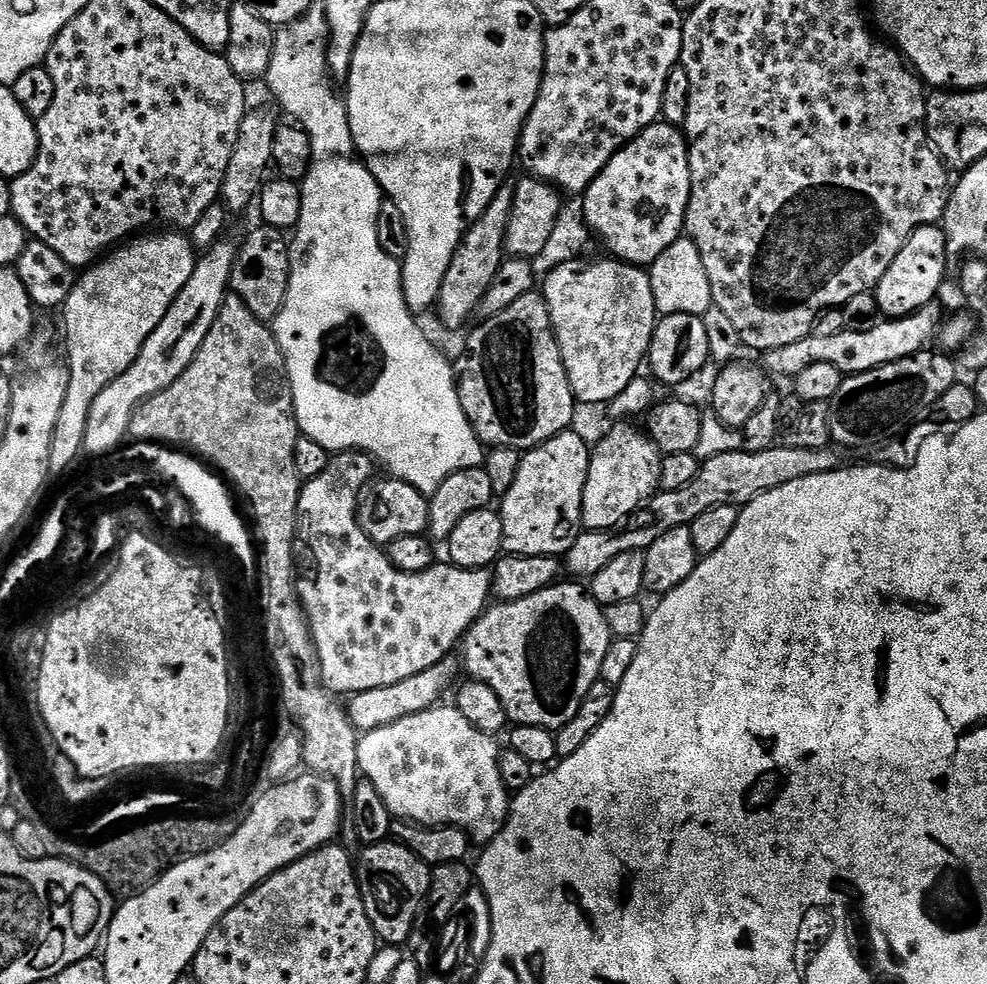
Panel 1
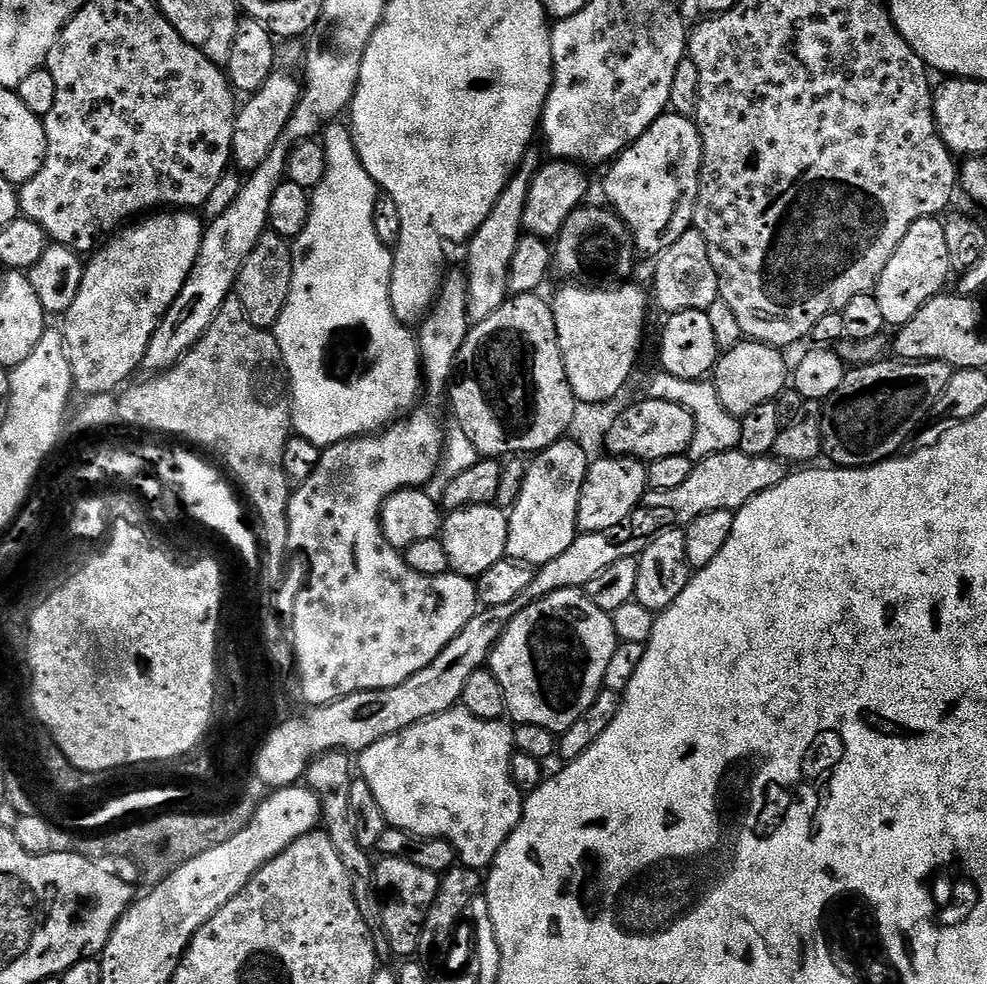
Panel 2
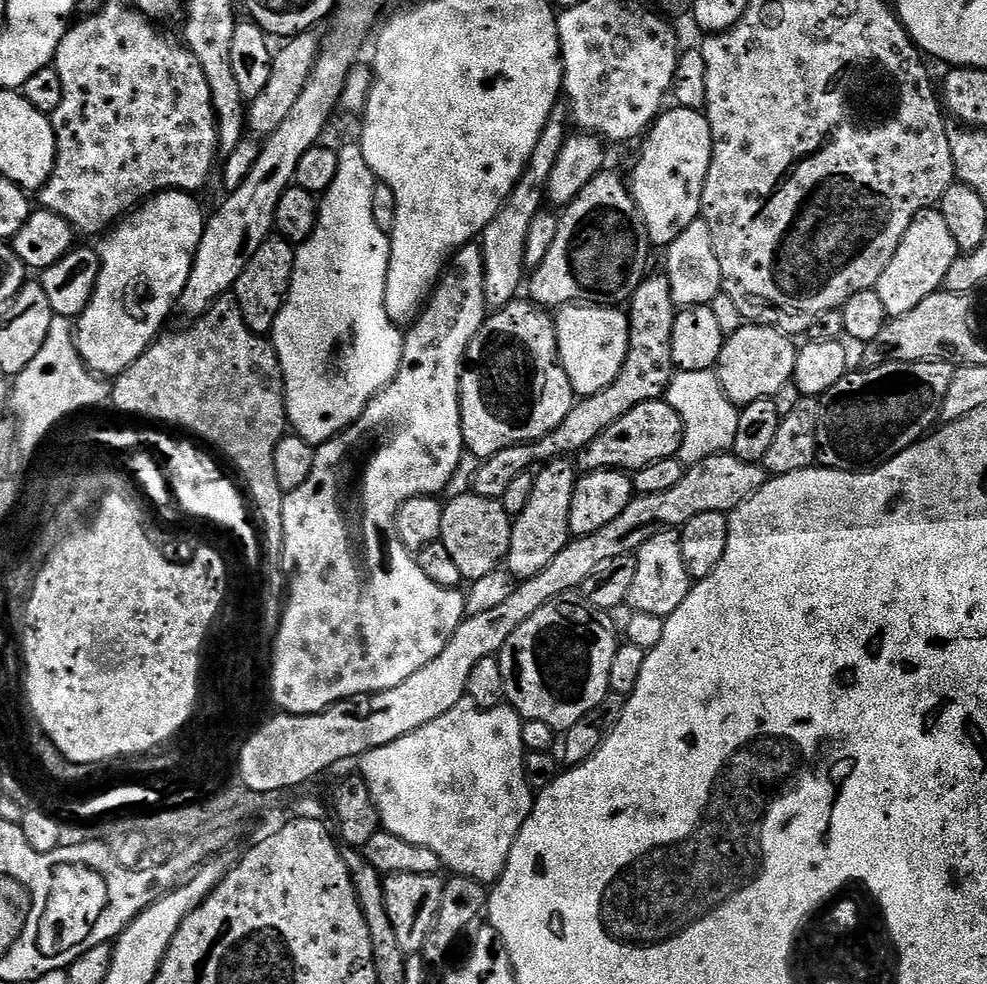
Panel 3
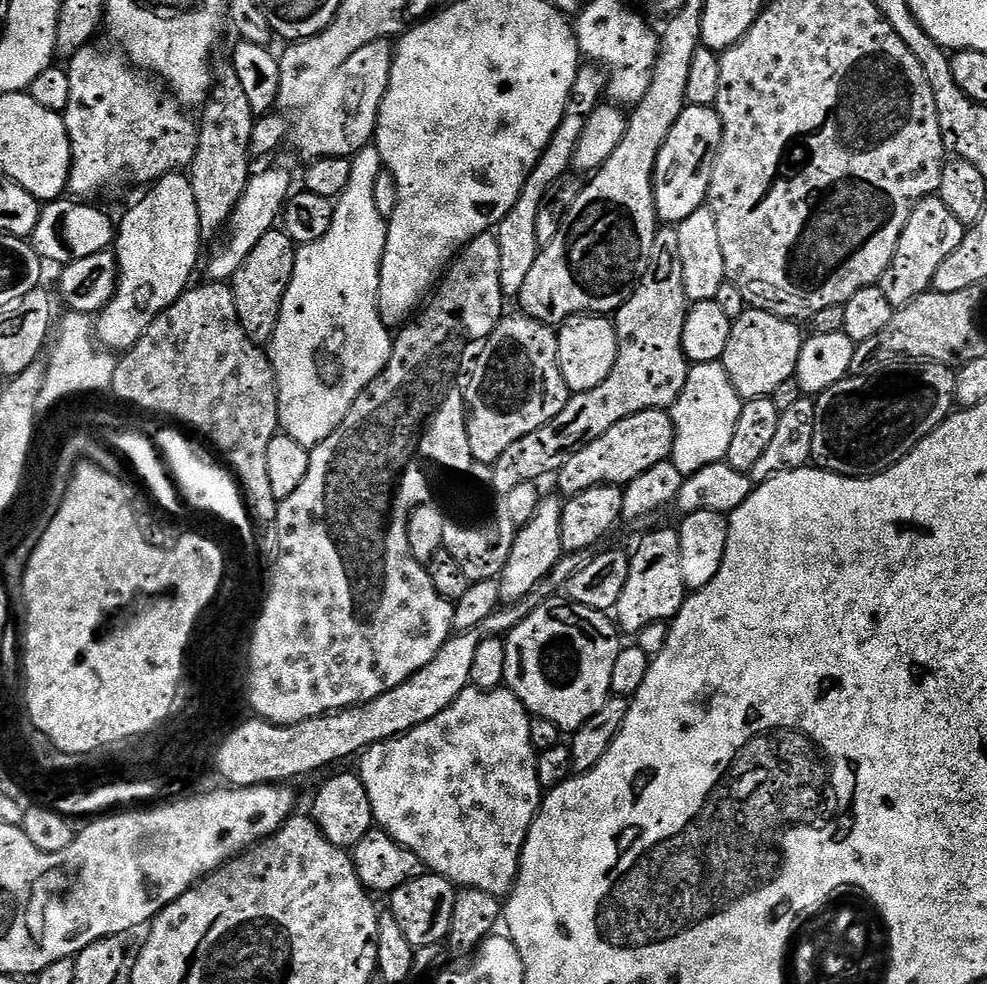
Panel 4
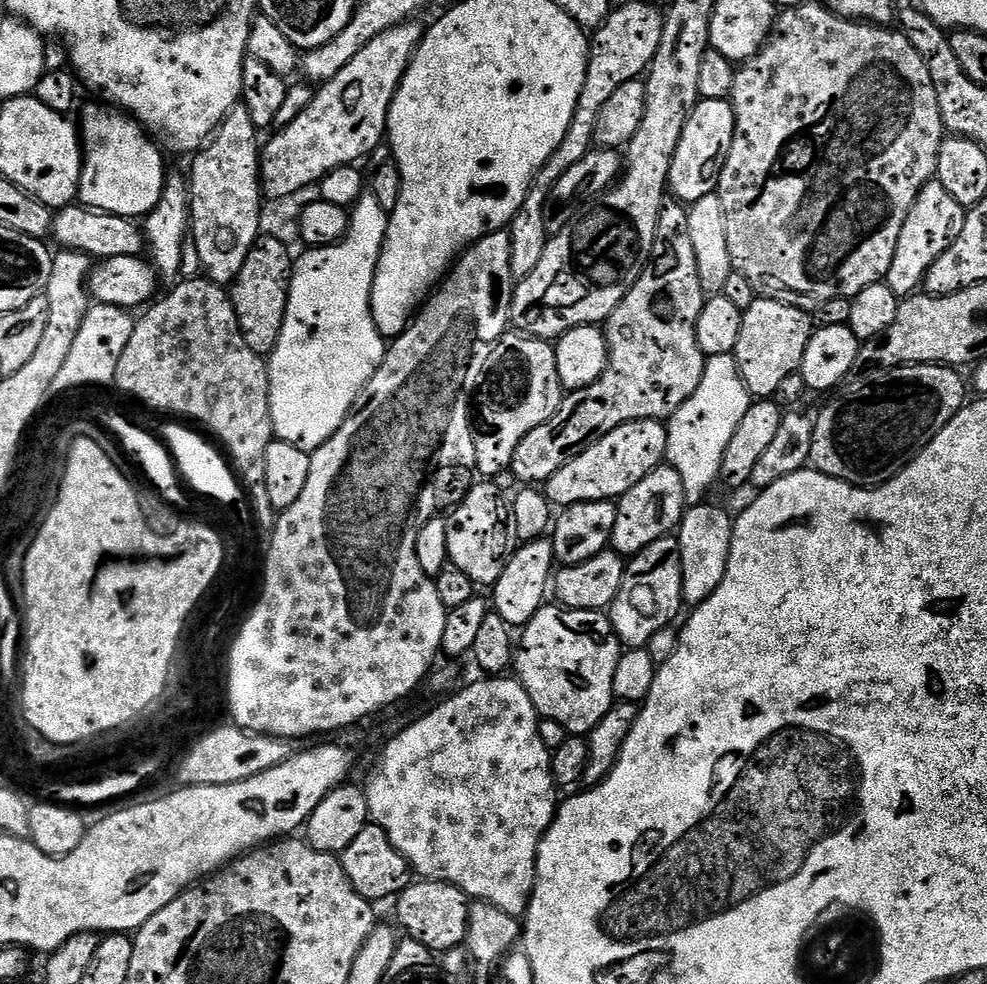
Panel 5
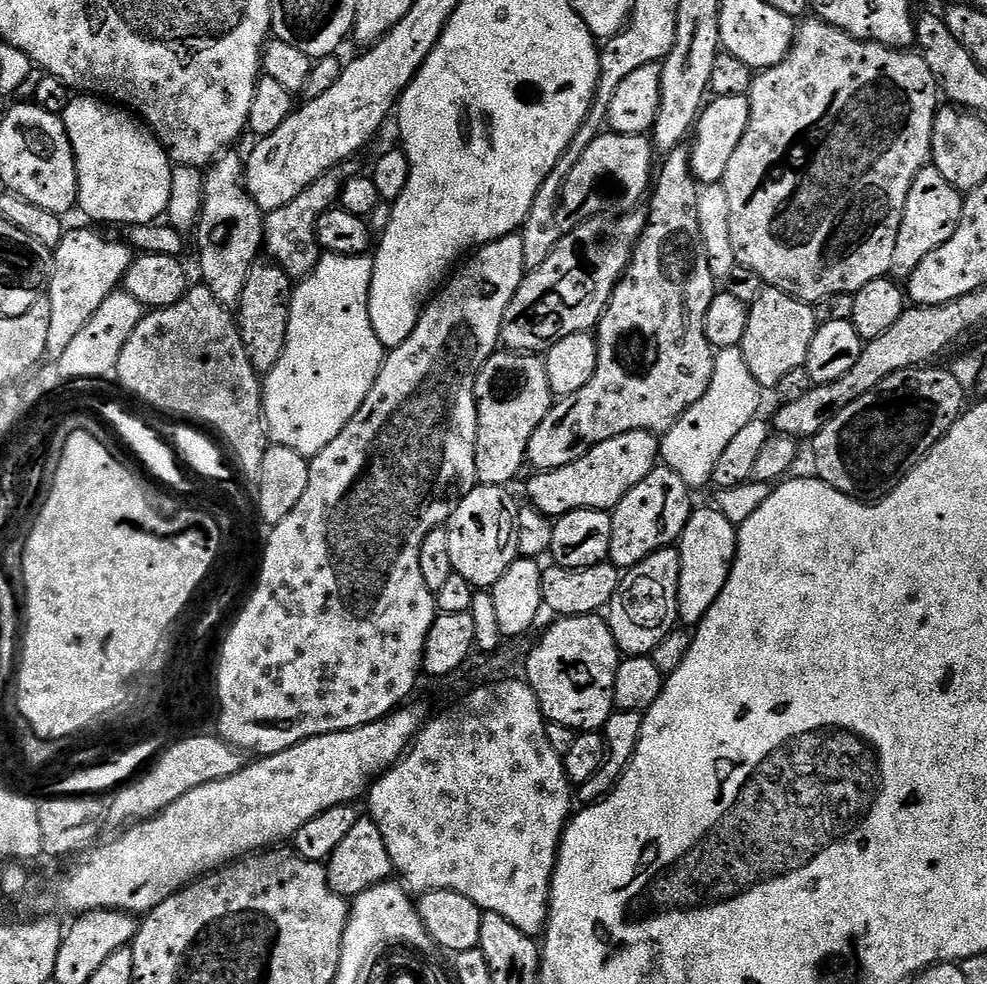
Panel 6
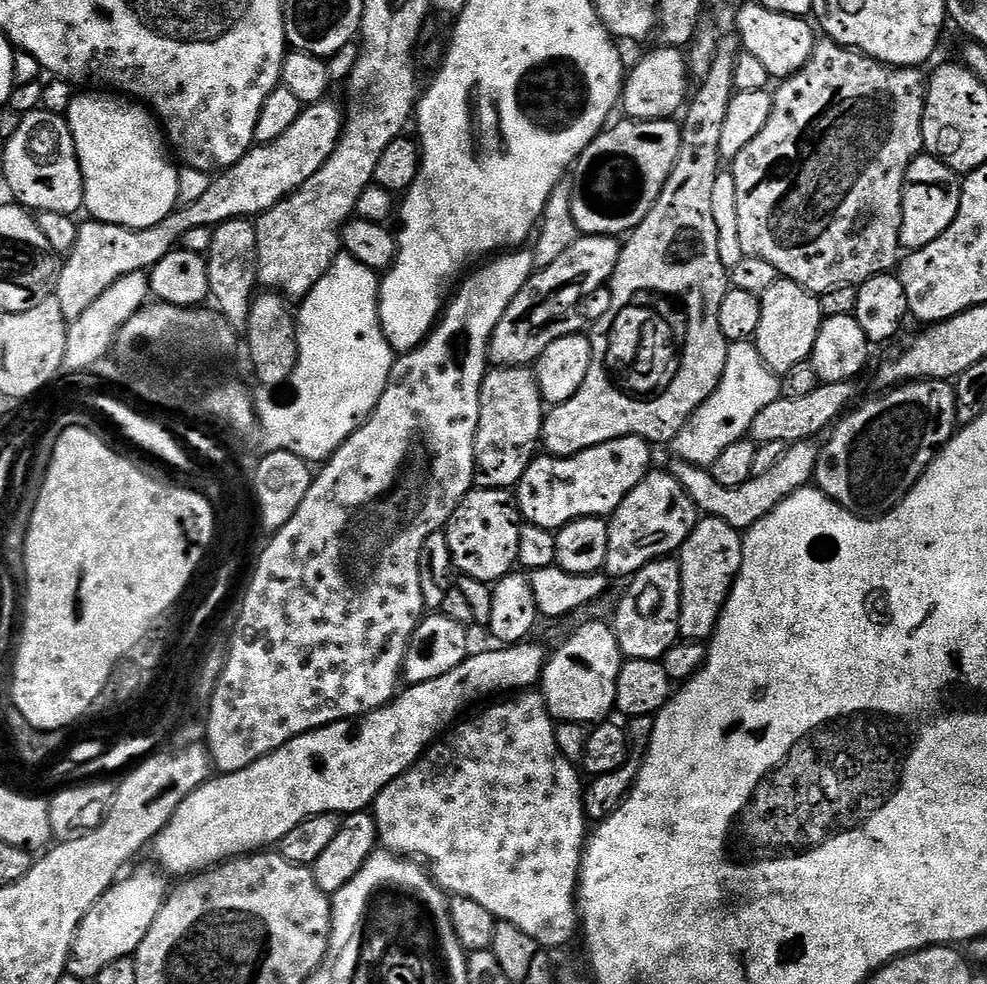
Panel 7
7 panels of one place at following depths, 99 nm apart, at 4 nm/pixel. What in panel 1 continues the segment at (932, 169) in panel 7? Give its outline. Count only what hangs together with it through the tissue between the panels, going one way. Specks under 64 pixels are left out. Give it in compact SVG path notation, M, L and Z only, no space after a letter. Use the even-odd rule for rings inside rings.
M927 224L914 230L902 250L898 250L898 258L890 262L890 270L886 270L886 274L882 274L882 278L876 283L874 295L881 317L909 316L933 303L944 284L944 271L947 270L948 263L950 257L943 227Z

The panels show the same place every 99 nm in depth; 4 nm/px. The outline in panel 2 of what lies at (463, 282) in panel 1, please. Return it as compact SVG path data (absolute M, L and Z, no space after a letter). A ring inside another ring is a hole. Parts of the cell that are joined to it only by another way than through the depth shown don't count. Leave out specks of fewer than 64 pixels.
M539 147L529 148L522 158L518 170L510 178L506 190L498 194L498 202L494 202L494 210L478 226L476 233L466 245L468 257L462 265L468 278L468 319L472 324L481 324L508 301L508 279L510 278L510 262L513 261L514 250L517 249L524 232L524 215L526 214L526 202L530 194L530 182L534 182L534 174L542 167L542 152Z

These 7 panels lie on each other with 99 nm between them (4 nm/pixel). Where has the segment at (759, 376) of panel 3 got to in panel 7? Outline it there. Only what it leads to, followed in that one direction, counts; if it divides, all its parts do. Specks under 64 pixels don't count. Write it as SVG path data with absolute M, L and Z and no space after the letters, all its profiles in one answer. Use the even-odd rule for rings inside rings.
M778 278L774 282L774 286L770 286L770 290L766 290L766 294L762 294L759 298L760 313L758 314L758 330L754 337L754 343L764 365L777 376L783 377L788 370L807 361L812 355L814 342L818 342L818 330L826 319L822 314L820 298L812 292L806 291L802 286L798 286L794 281L783 278Z

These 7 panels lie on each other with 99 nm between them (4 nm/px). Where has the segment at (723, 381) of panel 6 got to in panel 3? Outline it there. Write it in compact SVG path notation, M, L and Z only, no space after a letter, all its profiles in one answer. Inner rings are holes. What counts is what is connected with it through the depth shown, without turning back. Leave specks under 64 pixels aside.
M690 370L683 373L684 404L684 447L682 460L685 465L691 466L702 462L711 456L727 453L734 442L734 433L738 431L740 408L726 398L722 390L722 382L718 382L715 371Z

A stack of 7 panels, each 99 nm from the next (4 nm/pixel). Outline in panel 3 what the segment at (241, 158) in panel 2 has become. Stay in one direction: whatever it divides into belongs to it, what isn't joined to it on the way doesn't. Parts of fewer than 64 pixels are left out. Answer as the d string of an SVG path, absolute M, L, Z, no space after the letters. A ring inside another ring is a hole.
M315 31L299 32L297 36L285 39L279 49L275 49L272 58L272 69L270 70L270 82L266 82L262 94L254 98L246 108L246 128L253 137L267 138L278 130L278 126L294 110L294 104L298 102L298 96L306 86L306 82L312 73L312 67L316 61L316 54L320 51L322 44Z

